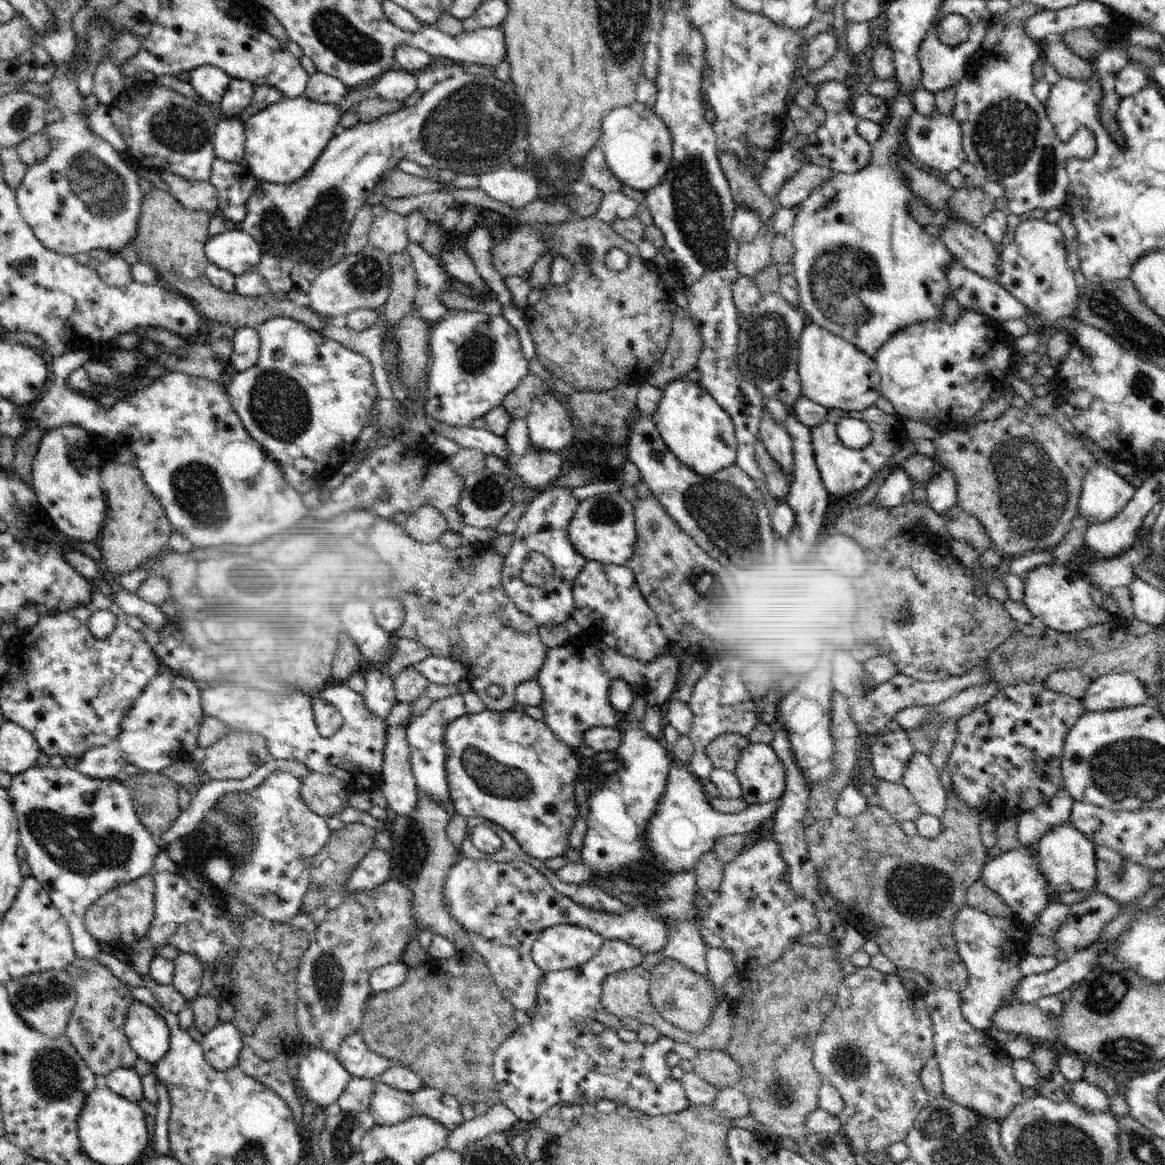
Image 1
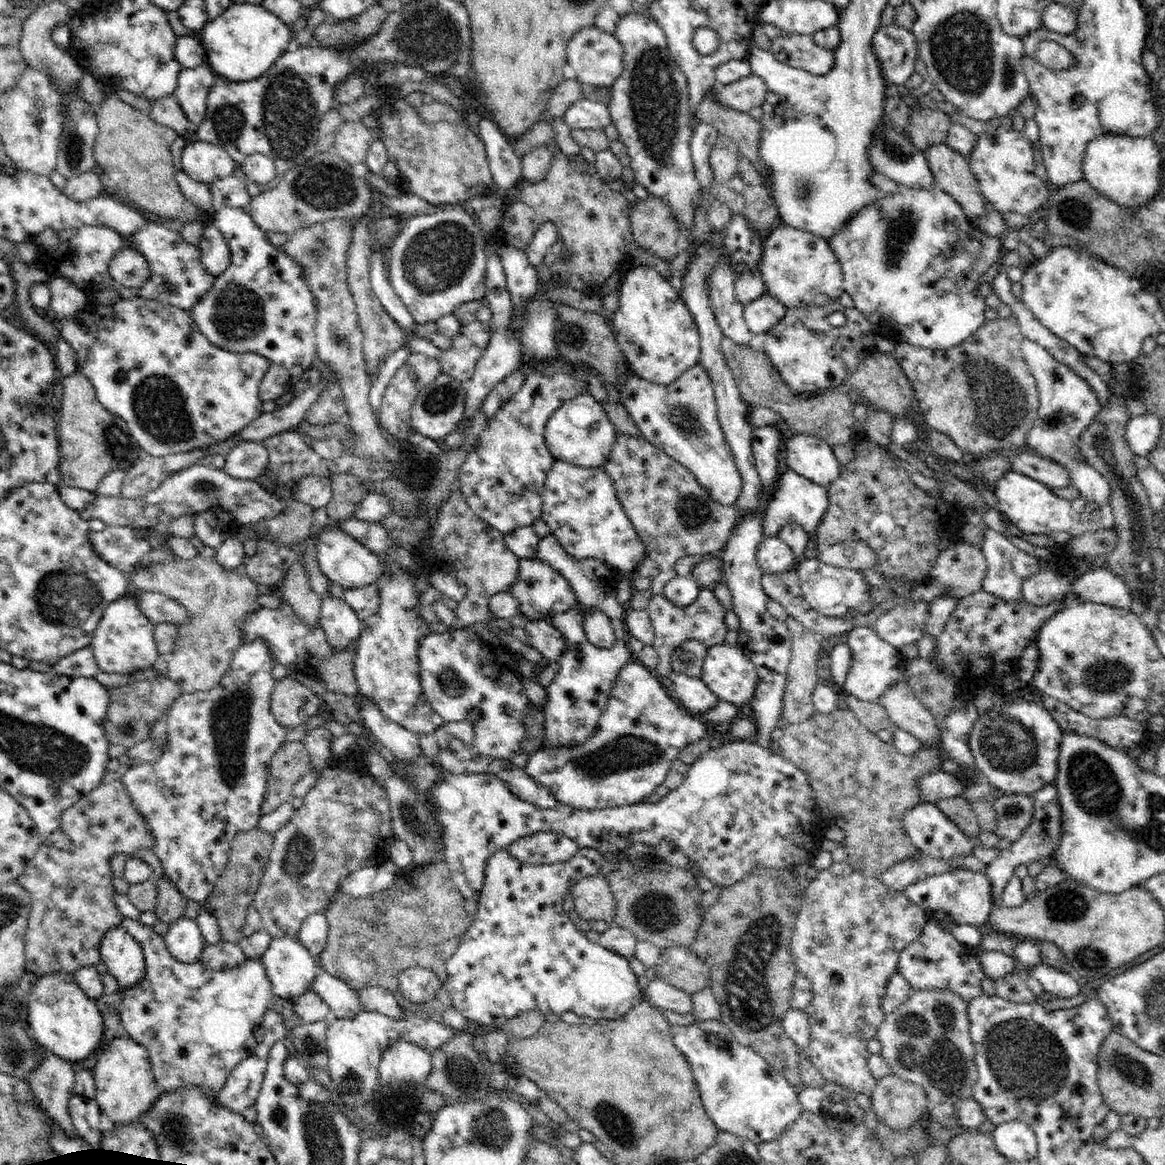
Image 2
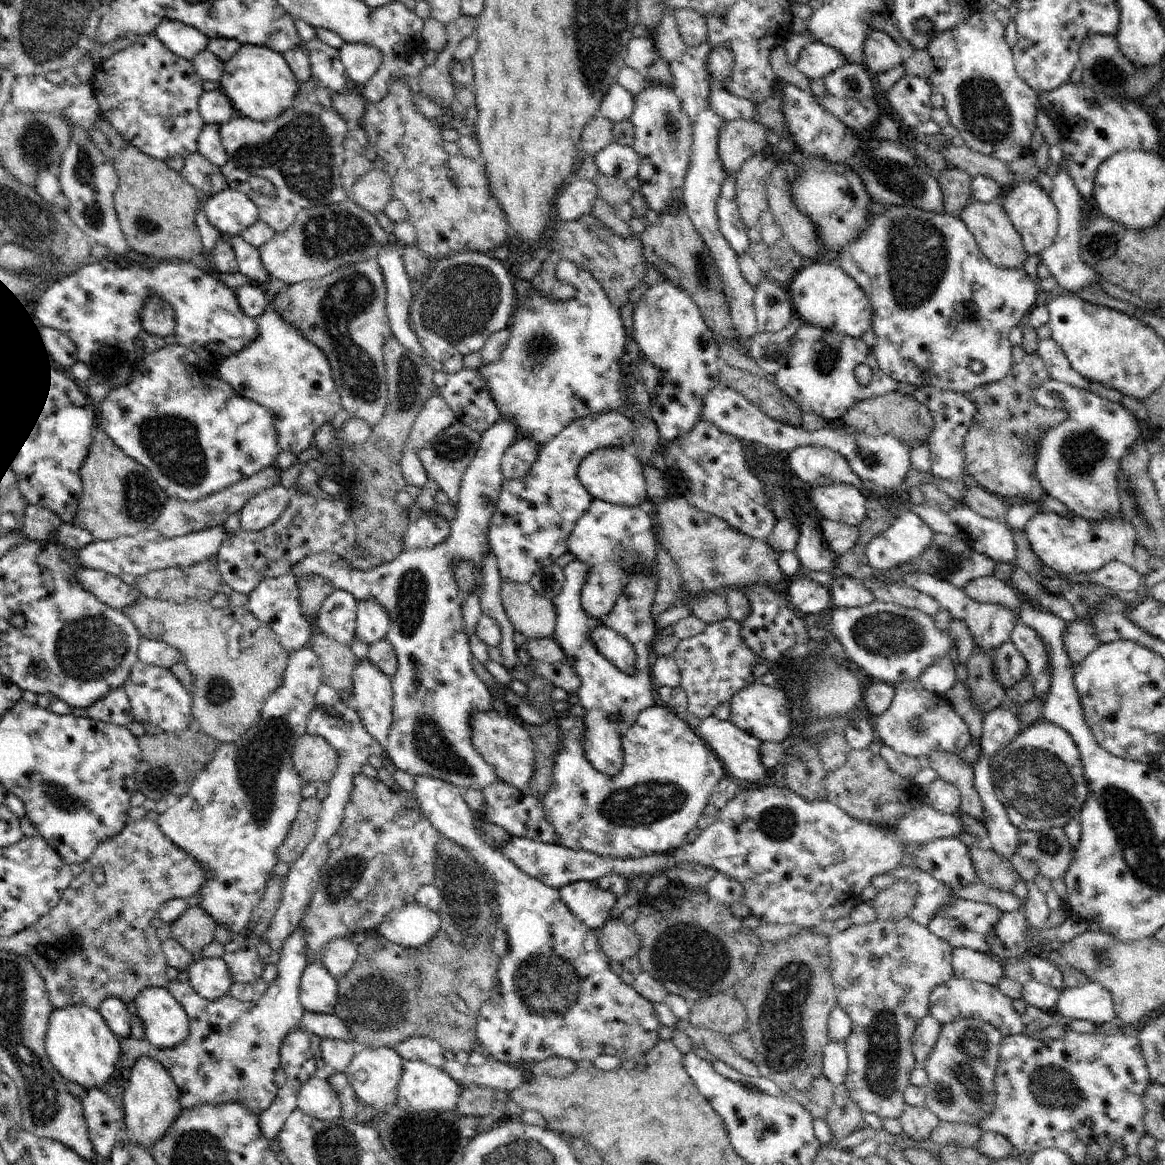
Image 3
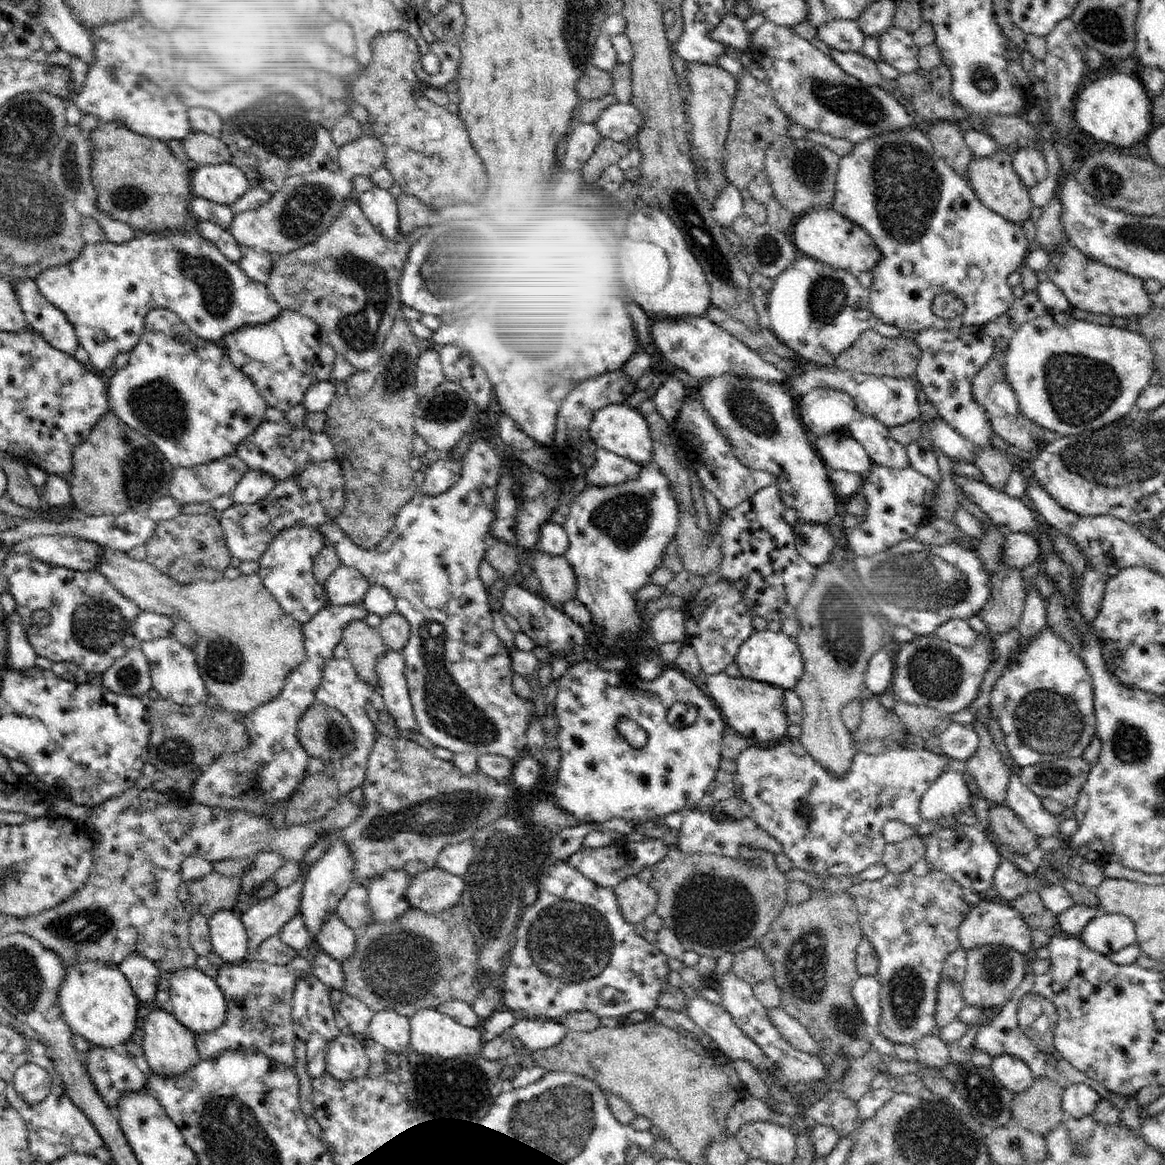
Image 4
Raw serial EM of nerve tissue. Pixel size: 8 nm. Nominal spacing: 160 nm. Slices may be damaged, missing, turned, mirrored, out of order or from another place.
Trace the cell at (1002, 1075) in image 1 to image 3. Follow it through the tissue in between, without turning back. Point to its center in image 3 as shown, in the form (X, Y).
(961, 998)

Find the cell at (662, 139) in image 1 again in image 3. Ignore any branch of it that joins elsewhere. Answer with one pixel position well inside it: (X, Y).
(618, 105)

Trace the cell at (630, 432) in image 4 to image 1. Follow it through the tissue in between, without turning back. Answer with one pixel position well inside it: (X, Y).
(604, 529)

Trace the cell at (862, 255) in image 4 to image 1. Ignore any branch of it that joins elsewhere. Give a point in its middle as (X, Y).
(832, 373)

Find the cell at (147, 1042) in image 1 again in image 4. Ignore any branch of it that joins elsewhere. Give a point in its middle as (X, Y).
(196, 1000)

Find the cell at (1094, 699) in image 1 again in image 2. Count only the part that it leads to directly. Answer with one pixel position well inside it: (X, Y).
(1102, 586)

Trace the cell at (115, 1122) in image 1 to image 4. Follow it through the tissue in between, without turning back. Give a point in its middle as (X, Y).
(97, 1001)

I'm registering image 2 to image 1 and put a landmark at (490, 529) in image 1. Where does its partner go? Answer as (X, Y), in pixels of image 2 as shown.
(455, 436)

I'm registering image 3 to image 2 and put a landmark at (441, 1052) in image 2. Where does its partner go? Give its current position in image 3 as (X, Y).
(473, 1098)

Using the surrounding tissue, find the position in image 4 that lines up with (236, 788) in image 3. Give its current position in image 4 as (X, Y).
(251, 758)

